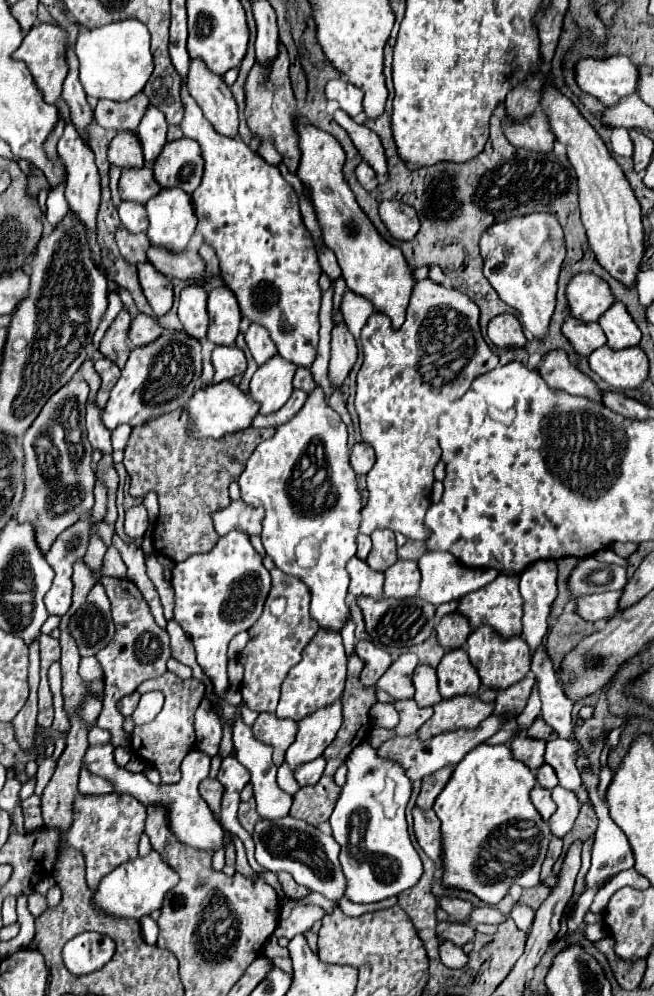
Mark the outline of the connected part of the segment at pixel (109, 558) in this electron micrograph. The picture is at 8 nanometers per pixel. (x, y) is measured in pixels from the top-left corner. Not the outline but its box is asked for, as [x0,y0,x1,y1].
[99,546,127,578]

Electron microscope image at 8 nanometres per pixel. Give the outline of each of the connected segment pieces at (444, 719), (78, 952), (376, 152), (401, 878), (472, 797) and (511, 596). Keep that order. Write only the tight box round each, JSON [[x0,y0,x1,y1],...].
[[419,696,493,740],[63,932,115,974],[333,110,387,180],[329,742,423,904],[433,744,551,906],[459,574,523,636]]

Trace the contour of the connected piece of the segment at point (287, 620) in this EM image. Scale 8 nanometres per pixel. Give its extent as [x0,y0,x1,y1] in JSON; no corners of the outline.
[239,568,319,712]

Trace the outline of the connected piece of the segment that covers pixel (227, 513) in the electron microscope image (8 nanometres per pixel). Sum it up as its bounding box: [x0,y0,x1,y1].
[211,500,263,536]

